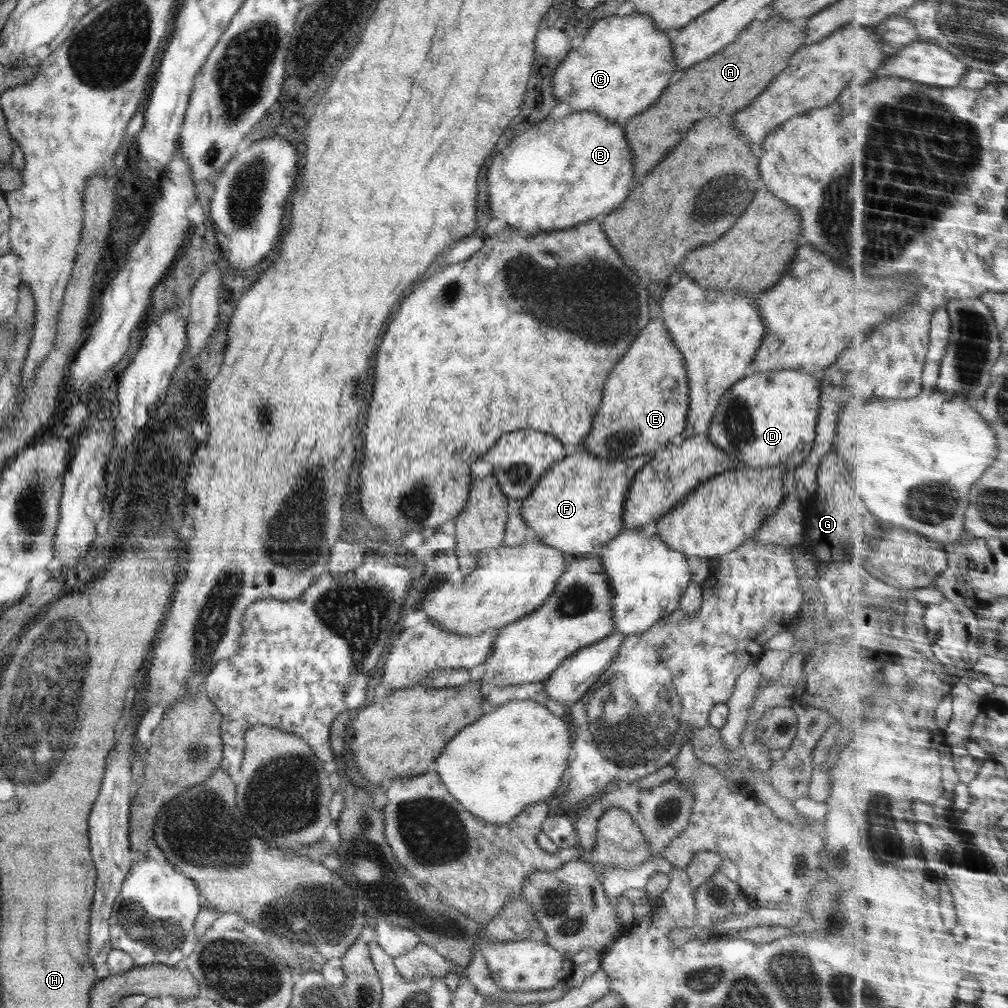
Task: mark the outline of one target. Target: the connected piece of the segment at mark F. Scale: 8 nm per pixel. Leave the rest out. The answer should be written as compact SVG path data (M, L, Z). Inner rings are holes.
M580 448L576 454L570 454L562 460L556 461L554 466L545 470L542 478L532 492L525 498L521 506L521 515L525 517L526 524L535 532L535 537L546 546L561 550L570 557L578 554L597 552L610 539L613 539L623 526L623 504L634 476L654 455L651 451L634 458L624 460L606 460L594 456L590 450Z

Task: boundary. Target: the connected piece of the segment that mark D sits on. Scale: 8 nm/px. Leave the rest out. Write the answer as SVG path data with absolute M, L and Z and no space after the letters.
M780 370L754 372L744 377L721 396L707 437L733 459L734 468L778 466L786 471L799 469L814 447L823 397L820 376Z

